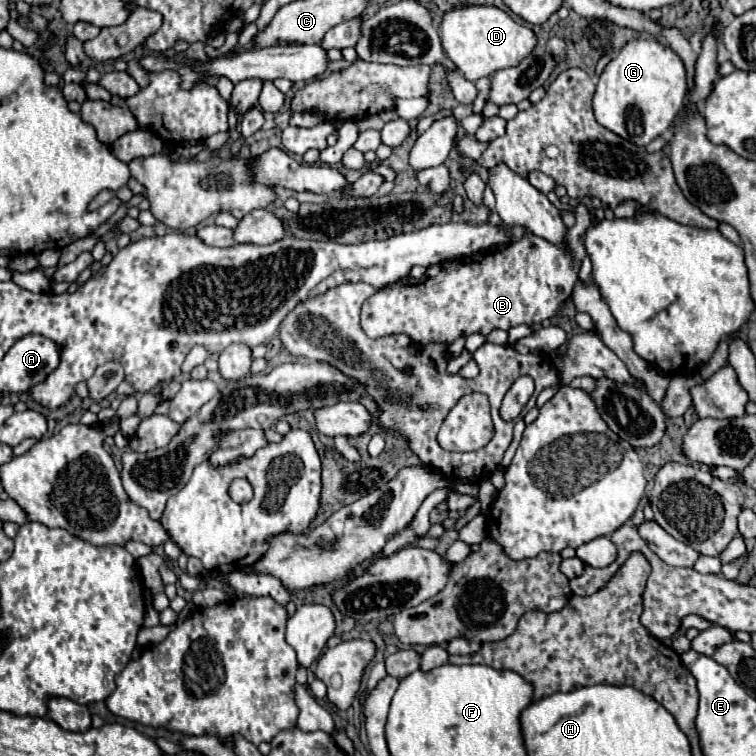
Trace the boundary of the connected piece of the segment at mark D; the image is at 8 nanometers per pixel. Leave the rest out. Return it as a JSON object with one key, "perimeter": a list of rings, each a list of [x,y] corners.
{"perimeter":[[[461,7],[443,15],[441,23],[441,41],[447,57],[457,65],[465,79],[477,81],[489,77],[495,71],[517,67],[537,45],[537,37],[529,27],[515,23],[505,11],[497,7]]]}

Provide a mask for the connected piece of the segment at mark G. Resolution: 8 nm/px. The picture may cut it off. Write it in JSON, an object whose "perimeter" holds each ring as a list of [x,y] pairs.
{"perimeter":[[[633,39],[625,43],[619,55],[599,75],[593,111],[599,125],[635,145],[647,145],[669,131],[673,119],[685,105],[685,95],[685,67],[679,55],[655,39]]]}

